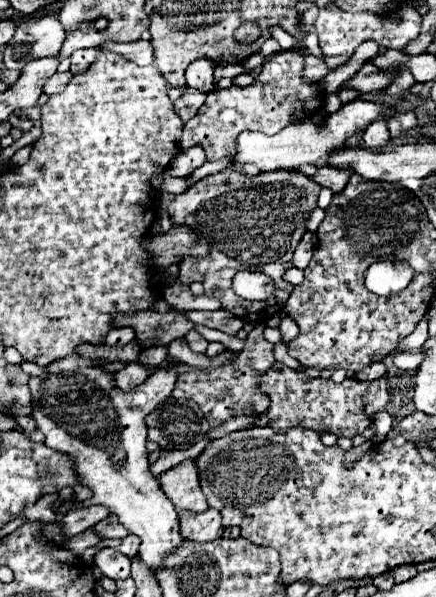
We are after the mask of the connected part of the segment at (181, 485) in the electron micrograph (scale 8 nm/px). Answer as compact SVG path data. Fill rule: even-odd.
M187 459L185 463L165 471L159 477L159 487L179 511L203 513L209 509L207 499L203 491L199 489L199 475L195 469L195 459Z

